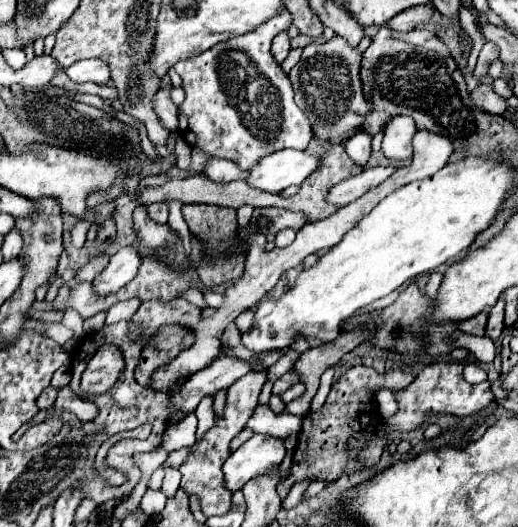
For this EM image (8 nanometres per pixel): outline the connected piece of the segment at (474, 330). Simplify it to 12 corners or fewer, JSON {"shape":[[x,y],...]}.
{"shape":[[487,311],[459,321],[467,335],[485,335]]}

